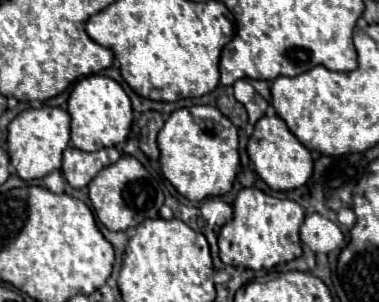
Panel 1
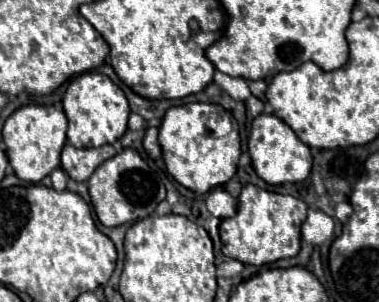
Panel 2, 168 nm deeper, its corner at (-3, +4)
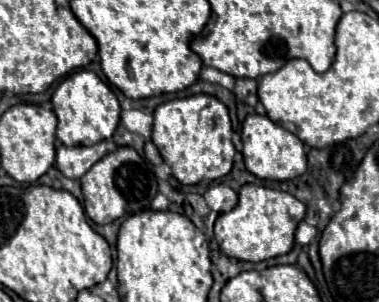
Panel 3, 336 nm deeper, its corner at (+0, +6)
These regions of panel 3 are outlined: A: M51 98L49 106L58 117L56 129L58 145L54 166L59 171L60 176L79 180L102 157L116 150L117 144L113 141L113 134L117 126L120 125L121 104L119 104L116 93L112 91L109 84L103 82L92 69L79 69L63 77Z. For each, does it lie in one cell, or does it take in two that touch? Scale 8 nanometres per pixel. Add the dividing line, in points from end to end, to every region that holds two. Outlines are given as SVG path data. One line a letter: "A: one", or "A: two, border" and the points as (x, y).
A: two, border (112, 139), (104, 139), (90, 145), (68, 146), (58, 144)

